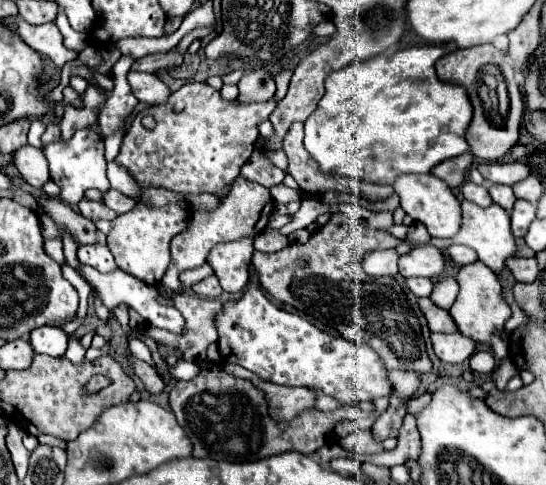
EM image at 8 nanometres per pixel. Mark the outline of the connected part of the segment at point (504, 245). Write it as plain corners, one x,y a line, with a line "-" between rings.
465,200
461,202
461,208
463,208
461,230
450,239
431,238
429,244
440,250
449,248
451,244
463,244
467,248
473,248
477,252
479,260
483,264
487,264
495,274
499,274
505,268
507,258
515,256
515,252
517,252
517,244
515,244
515,238
513,238
511,228
509,228
509,212
497,204
491,204
489,208
481,208
481,206
475,206
475,204
465,202

